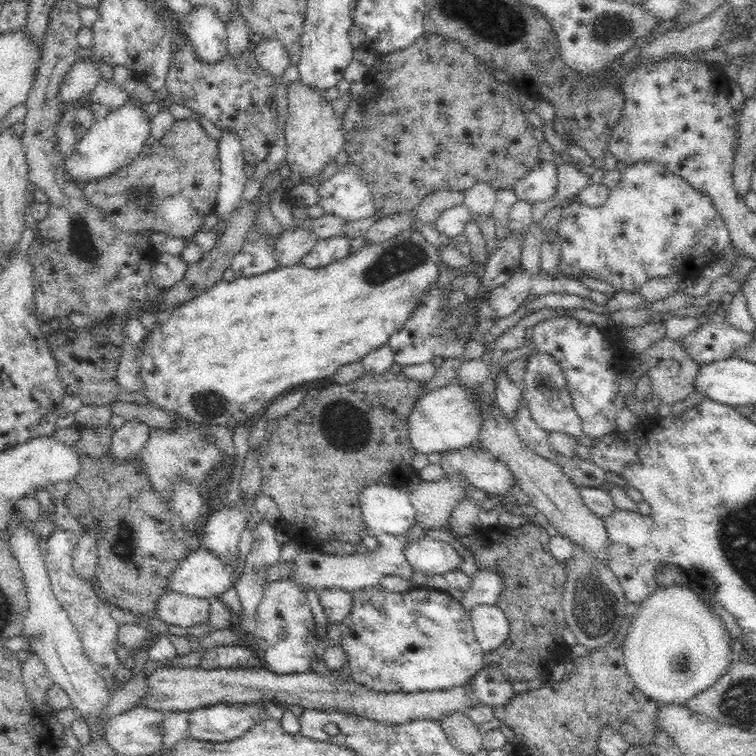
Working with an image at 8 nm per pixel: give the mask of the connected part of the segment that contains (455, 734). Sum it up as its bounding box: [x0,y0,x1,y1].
[438,711,483,754]

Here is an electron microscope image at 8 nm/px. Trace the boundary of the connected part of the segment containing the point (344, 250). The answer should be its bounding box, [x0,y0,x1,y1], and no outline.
[297,235,349,269]

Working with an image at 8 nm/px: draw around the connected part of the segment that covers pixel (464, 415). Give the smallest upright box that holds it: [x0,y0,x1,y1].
[407,383,481,456]

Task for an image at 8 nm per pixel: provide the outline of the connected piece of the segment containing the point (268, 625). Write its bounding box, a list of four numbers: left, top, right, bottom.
[256,579,318,674]

